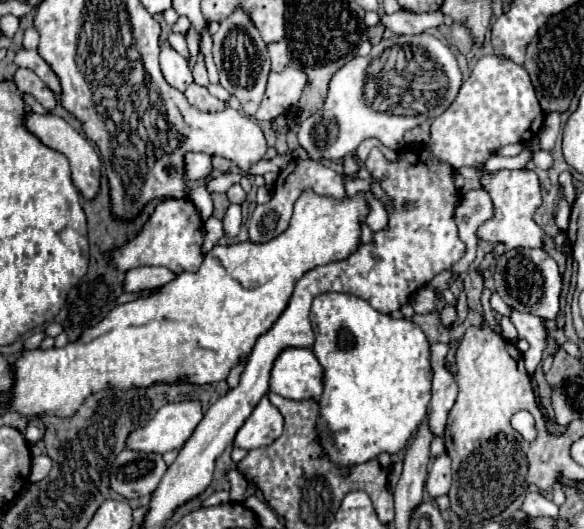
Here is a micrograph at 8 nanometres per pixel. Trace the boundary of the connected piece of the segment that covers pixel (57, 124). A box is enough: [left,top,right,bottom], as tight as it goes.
[24,112,100,200]

